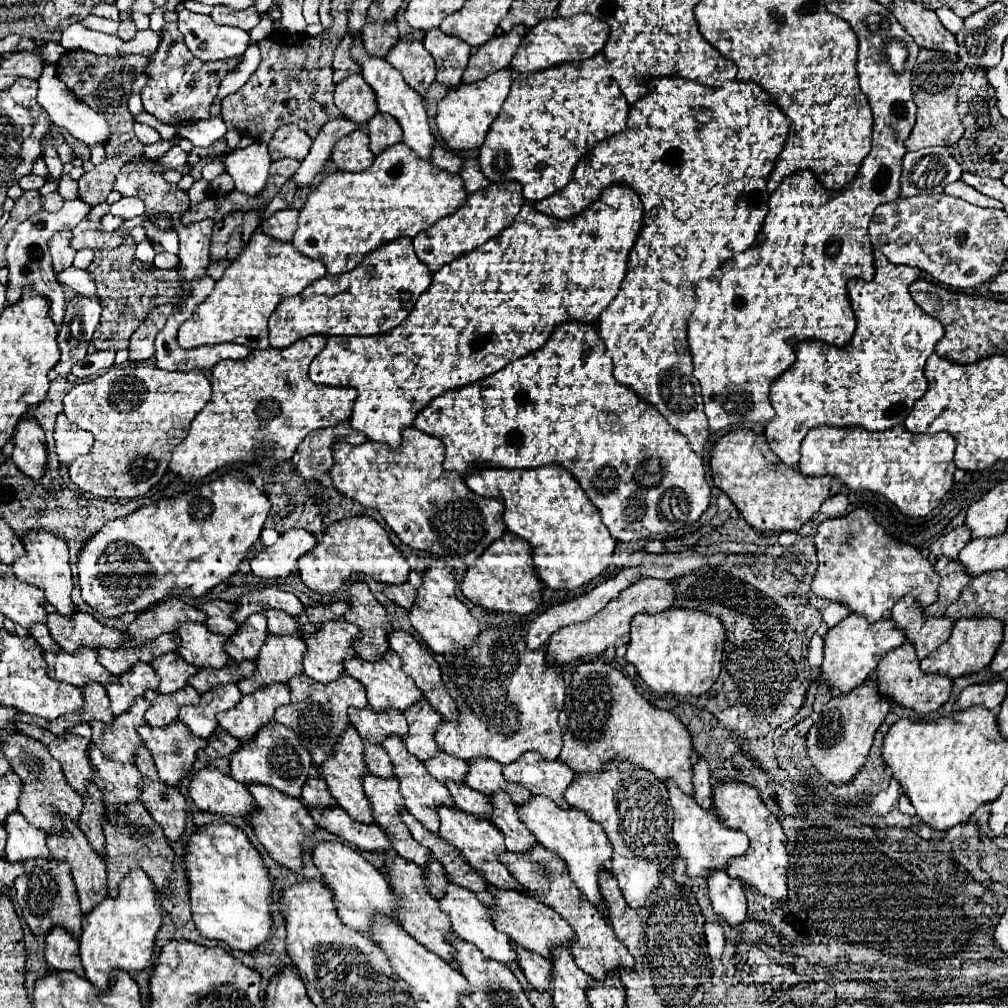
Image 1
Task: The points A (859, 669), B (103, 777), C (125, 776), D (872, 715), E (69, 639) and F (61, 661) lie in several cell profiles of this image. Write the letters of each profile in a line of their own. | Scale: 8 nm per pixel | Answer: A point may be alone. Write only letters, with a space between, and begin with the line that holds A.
A
B C
D
E
F

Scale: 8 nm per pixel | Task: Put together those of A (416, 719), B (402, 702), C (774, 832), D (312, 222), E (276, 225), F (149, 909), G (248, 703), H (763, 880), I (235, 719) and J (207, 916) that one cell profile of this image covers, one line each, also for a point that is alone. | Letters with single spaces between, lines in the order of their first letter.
A
B
C H
D
E
F
G I
J

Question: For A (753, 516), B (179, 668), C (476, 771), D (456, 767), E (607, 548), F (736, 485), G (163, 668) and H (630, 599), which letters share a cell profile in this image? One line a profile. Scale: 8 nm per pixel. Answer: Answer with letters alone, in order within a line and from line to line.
A F
B G
C
D
E
H

